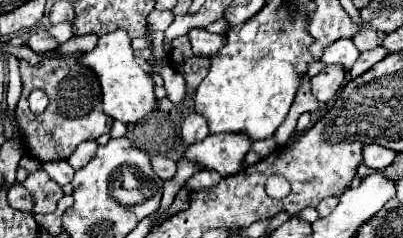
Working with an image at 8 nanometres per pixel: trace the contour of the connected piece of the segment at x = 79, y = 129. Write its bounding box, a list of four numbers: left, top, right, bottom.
[16,51,114,161]

